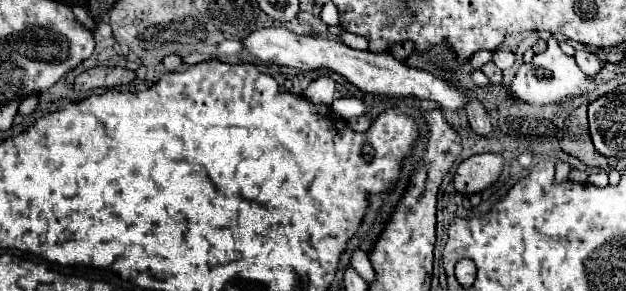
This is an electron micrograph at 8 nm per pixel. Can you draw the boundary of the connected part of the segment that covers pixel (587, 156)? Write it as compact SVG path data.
M581 104L567 120L563 128L565 136L561 140L561 150L579 158L583 164L591 168L605 170L609 166L607 158L601 156L589 138L589 126L587 126L587 104Z

